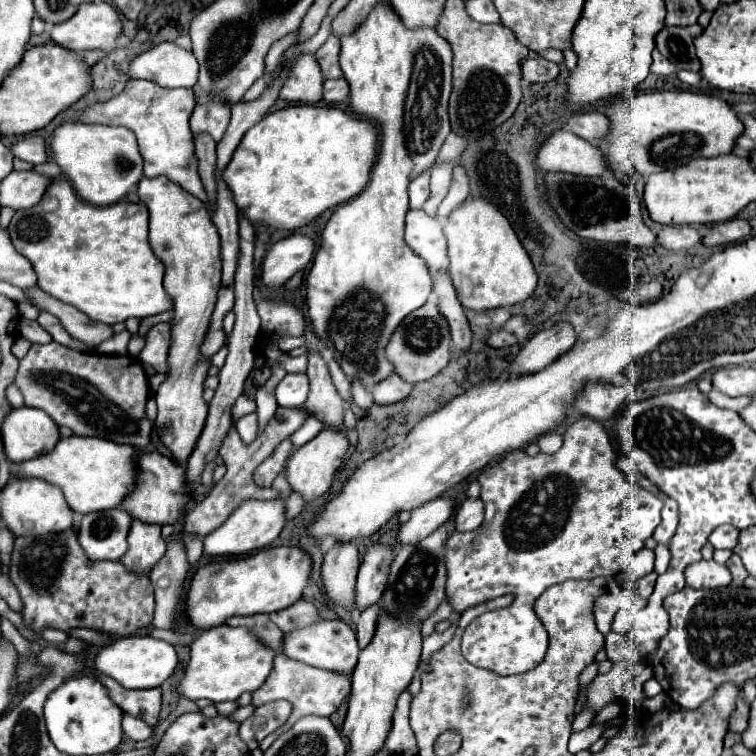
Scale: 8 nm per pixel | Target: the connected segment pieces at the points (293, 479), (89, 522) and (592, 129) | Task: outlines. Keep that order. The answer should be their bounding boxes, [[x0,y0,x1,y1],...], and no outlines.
[[287,428,349,504],[79,510,131,560],[569,112,609,142]]

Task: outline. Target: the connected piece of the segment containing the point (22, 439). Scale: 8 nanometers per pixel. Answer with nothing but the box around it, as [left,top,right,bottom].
[3,408,61,462]

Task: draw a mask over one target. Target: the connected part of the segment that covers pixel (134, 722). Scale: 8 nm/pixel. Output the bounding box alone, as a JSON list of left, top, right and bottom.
[121,712,152,740]

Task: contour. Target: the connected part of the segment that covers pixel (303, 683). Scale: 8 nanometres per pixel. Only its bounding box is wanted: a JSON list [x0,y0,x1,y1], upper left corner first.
[251,654,351,750]

